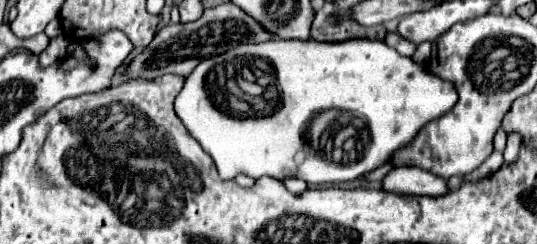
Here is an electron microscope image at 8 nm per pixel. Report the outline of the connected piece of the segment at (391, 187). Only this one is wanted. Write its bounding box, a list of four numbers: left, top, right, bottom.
[382,166,446,196]

